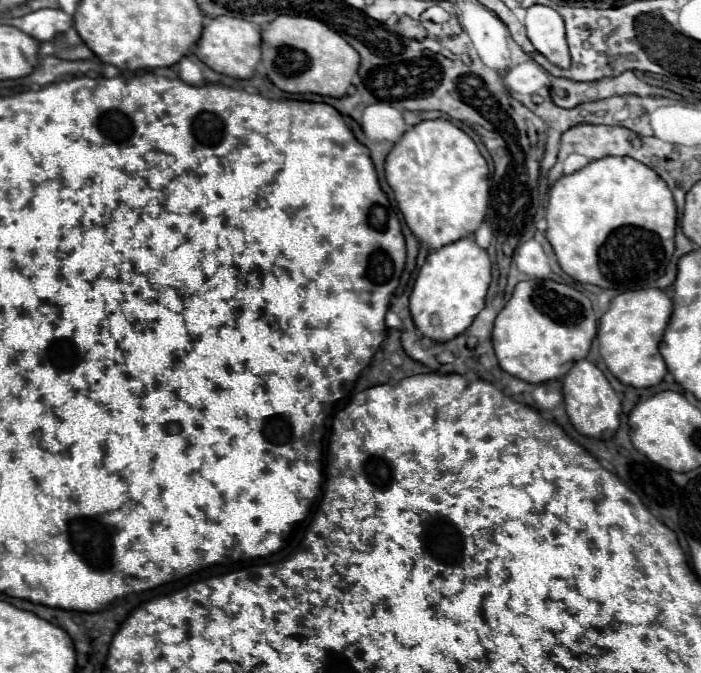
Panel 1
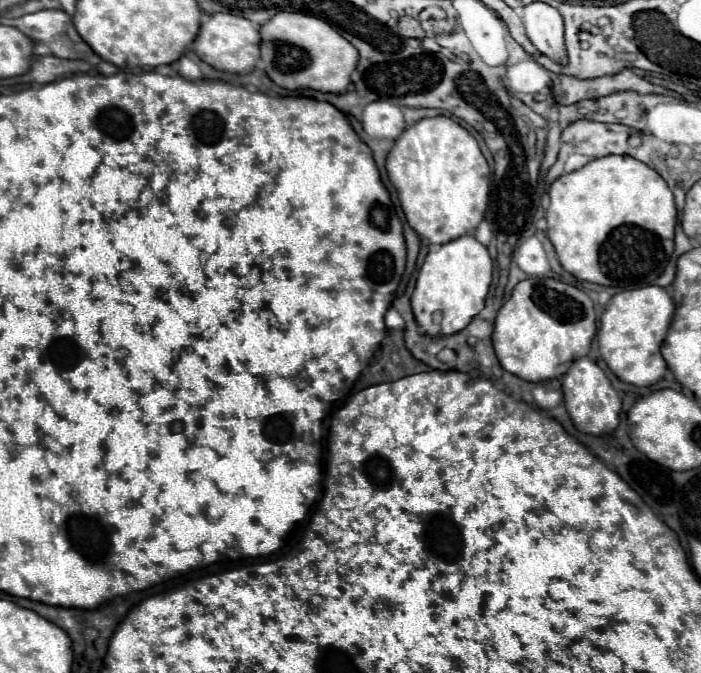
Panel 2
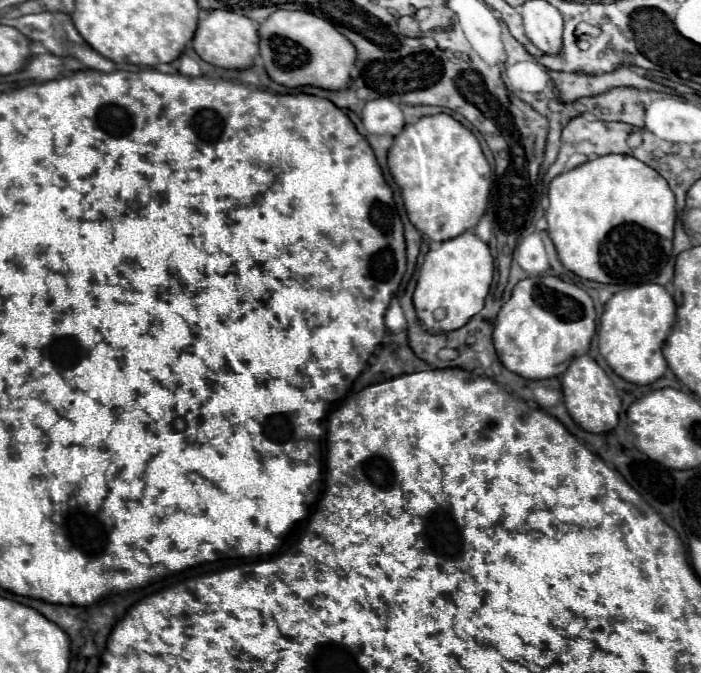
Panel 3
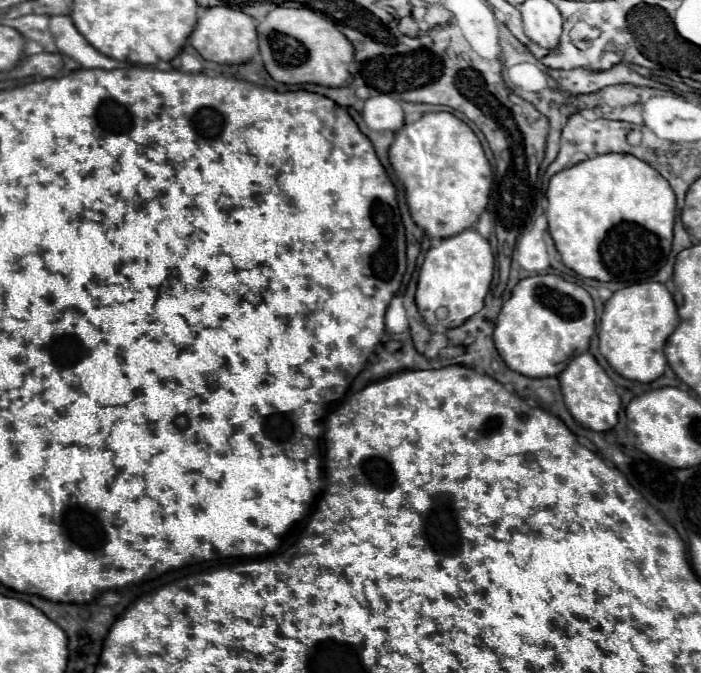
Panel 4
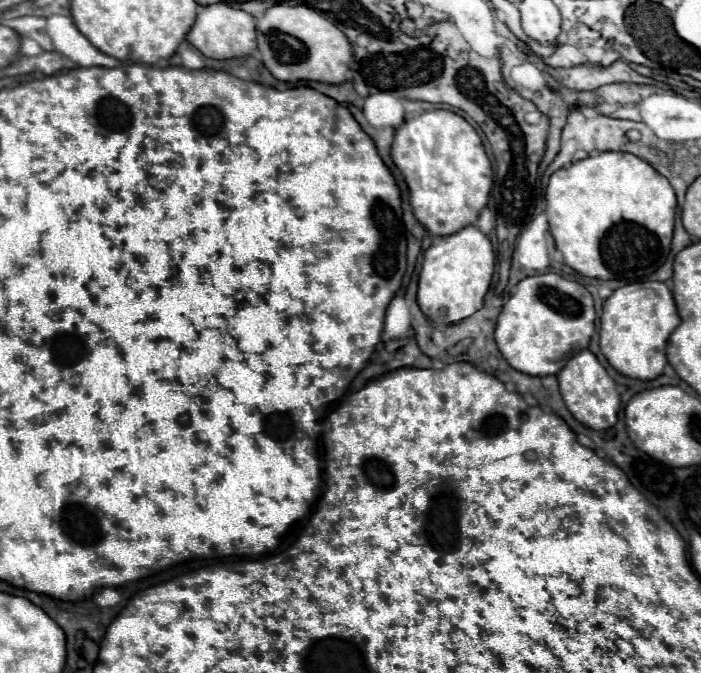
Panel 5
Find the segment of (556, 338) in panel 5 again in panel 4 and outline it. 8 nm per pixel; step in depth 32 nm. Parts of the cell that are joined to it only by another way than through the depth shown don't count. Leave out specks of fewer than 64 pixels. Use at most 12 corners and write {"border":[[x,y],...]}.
{"border":[[524,278],[493,339],[512,370],[558,376],[588,350],[596,312],[582,286]]}

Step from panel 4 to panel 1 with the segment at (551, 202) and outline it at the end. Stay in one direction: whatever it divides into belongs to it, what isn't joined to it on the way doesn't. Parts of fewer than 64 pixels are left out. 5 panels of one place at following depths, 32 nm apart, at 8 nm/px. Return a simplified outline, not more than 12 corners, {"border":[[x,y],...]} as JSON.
{"border":[[606,156],[550,188],[546,238],[578,282],[648,288],[676,204]]}

